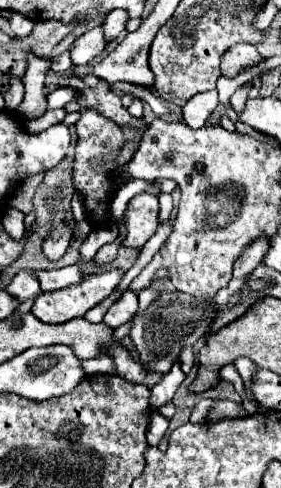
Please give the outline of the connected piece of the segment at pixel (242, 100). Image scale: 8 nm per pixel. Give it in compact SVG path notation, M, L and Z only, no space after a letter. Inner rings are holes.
M240 87L240 89L238 89L234 95L232 95L230 105L232 105L232 109L234 109L236 113L240 113L240 111L246 107L246 95L248 95L248 91L250 91L250 89Z

